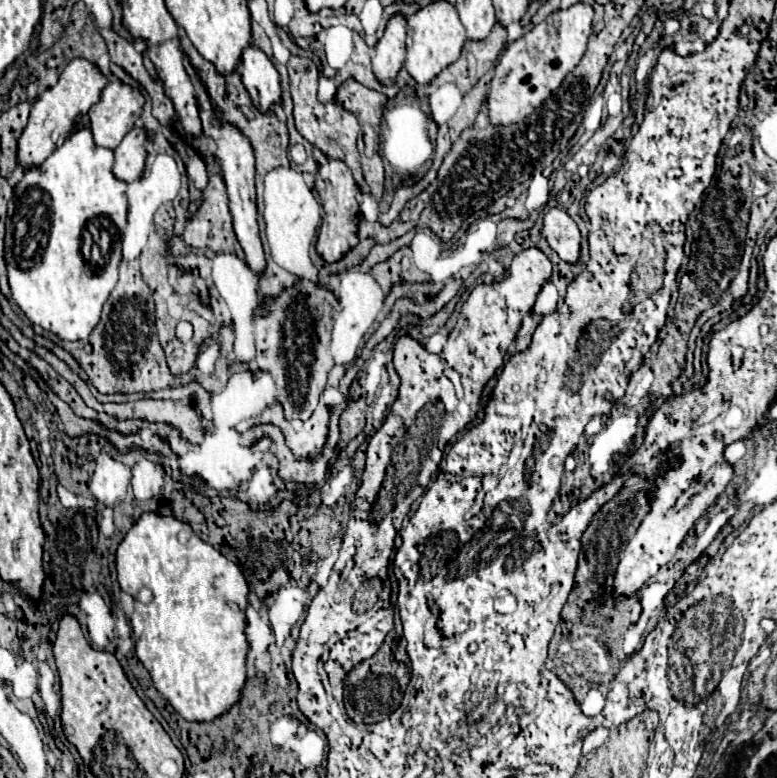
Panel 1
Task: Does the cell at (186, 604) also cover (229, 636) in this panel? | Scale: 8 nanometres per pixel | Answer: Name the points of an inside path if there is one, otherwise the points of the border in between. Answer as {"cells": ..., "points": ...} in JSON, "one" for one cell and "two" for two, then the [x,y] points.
{"cells":"one","points":[[206,628]]}

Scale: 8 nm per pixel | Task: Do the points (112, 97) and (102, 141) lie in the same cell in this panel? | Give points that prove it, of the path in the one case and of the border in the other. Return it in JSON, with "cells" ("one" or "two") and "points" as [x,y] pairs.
{"cells":"one","points":[[100,126]]}

